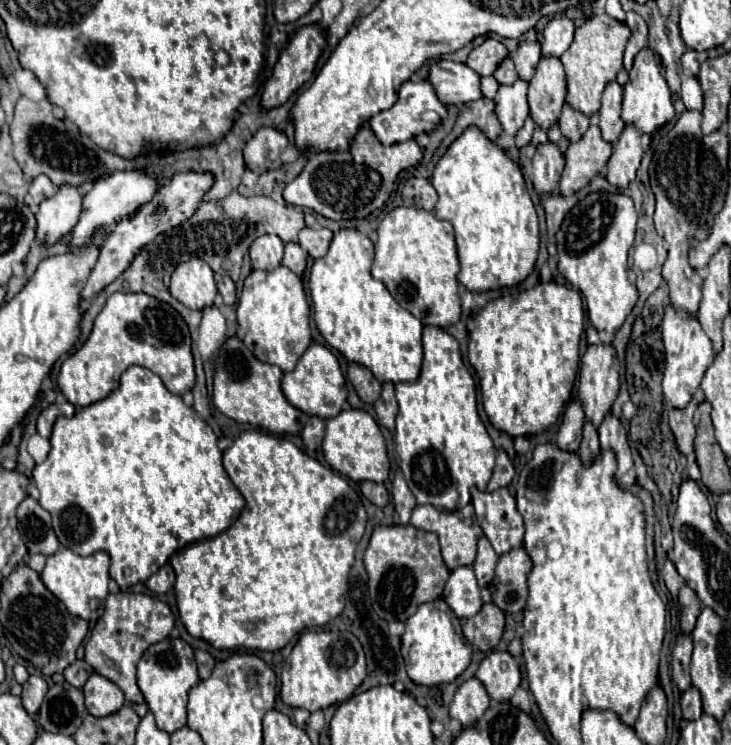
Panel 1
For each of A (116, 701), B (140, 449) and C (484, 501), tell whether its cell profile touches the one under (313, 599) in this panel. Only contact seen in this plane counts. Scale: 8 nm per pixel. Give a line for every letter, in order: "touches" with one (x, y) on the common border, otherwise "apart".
A: apart
B: touches (229, 525)
C: apart

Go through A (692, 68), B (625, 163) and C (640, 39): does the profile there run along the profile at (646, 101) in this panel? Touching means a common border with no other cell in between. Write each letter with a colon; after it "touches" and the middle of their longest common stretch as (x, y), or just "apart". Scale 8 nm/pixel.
A: apart
B: touches (635, 128)
C: touches (634, 57)

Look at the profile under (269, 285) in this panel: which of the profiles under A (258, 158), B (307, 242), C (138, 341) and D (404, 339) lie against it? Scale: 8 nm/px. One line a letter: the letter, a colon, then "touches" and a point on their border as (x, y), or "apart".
A: apart
B: apart
C: apart
D: touches (310, 304)

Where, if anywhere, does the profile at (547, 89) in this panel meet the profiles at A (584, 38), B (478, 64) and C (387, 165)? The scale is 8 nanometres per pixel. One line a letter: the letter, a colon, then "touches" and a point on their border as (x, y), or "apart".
A: touches (565, 79)
B: apart
C: apart

